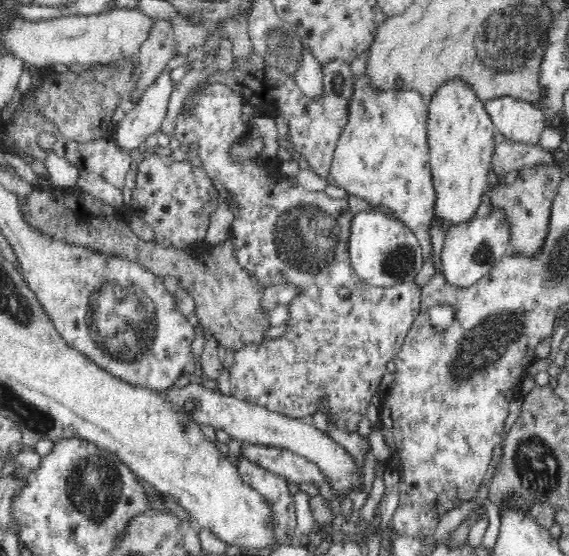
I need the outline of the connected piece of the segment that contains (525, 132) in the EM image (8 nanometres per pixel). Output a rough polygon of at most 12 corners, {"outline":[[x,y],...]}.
{"outline":[[511,96],[484,105],[494,129],[540,146],[546,129],[535,105]]}

